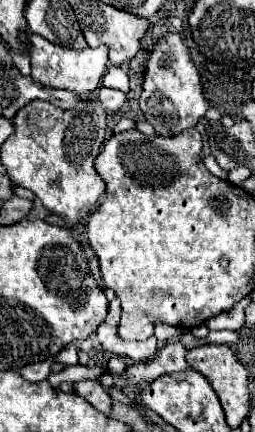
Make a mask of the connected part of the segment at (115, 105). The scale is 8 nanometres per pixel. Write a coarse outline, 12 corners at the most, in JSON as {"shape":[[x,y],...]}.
{"shape":[[99,89],[99,103],[107,111],[117,111],[125,93]]}

